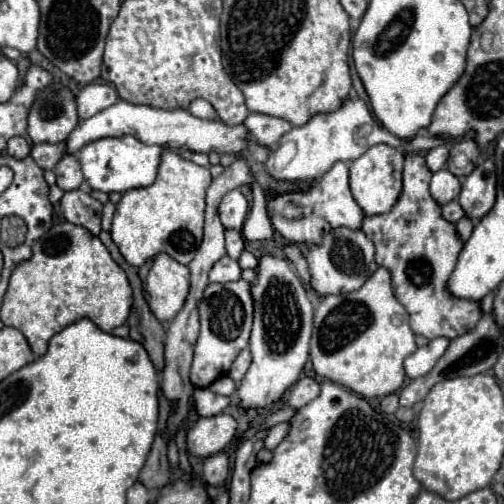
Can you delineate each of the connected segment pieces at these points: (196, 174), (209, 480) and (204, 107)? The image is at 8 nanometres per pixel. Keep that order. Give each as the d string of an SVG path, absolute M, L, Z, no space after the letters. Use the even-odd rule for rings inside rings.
M173 149L161 153L157 179L149 187L129 189L123 193L113 215L111 237L129 265L141 267L157 253L167 253L175 261L187 265L203 239L205 191L211 185L207 167L195 165Z
M217 453L213 457L205 459L203 465L203 477L207 485L225 485L229 477L229 461L223 453Z
M195 99L189 107L189 113L195 115L195 117L201 117L201 119L215 119L217 113L215 109L211 107L211 103L207 103L205 99Z

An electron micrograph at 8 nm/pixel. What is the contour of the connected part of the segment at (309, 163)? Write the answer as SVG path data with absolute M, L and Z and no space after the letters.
M347 97L343 99L341 107L329 113L317 113L313 115L305 125L301 127L293 127L289 133L283 135L281 145L293 141L297 147L295 157L285 163L283 167L271 165L273 169L269 169L269 173L275 179L287 179L287 181L317 181L333 163L337 161L355 161L359 155L363 155L367 149L371 149L373 145L385 143L391 147L403 147L407 151L429 151L435 145L441 145L443 141L437 137L431 137L425 129L417 133L417 137L413 139L399 139L395 135L391 135L387 129L383 129L381 125L377 125L377 121L373 119L367 103L359 97Z

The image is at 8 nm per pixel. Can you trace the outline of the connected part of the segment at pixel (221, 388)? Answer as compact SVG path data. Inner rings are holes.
M225 375L225 377L219 377L215 383L211 383L209 389L219 395L231 395L235 391L235 383Z

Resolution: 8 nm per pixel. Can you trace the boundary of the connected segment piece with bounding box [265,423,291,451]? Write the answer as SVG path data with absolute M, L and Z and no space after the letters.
M279 423L279 425L275 425L275 427L271 427L271 431L269 431L269 435L265 437L265 449L269 449L269 451L273 451L285 437L287 437L287 431L289 431L289 423Z

